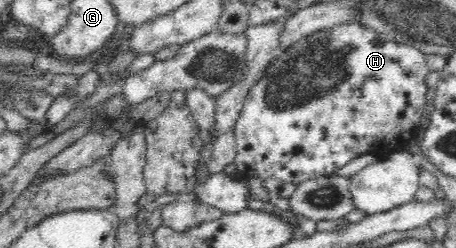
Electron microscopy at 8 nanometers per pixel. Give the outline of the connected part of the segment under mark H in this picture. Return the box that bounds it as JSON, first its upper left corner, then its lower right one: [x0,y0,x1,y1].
[194,22,430,215]

